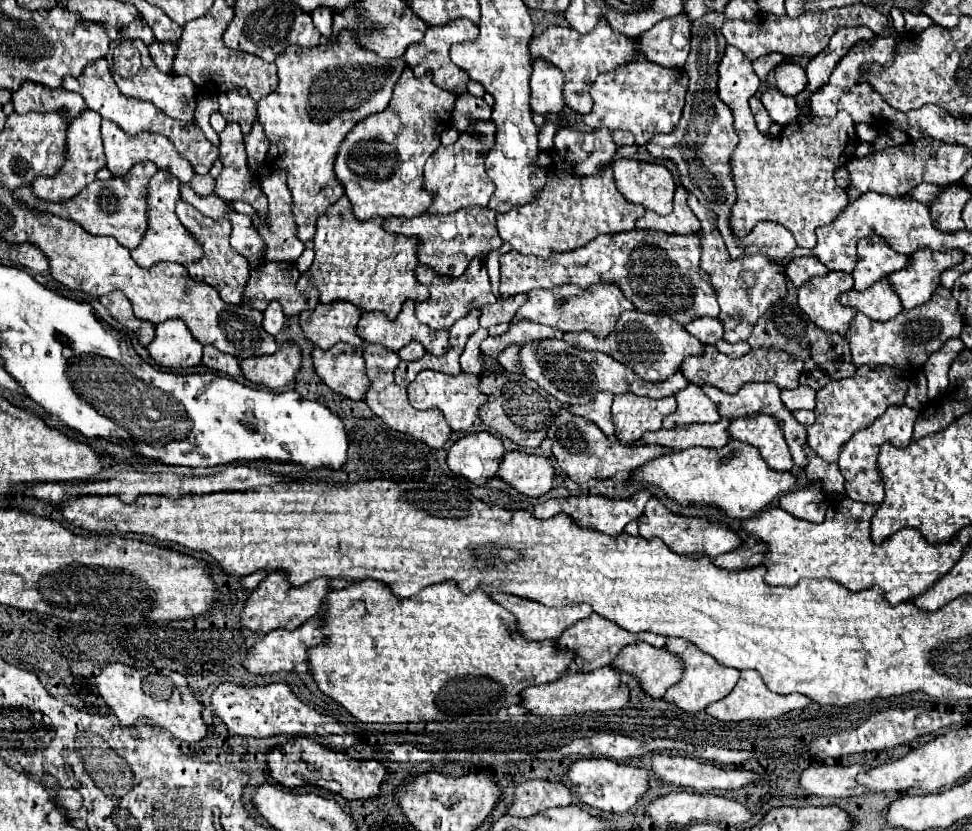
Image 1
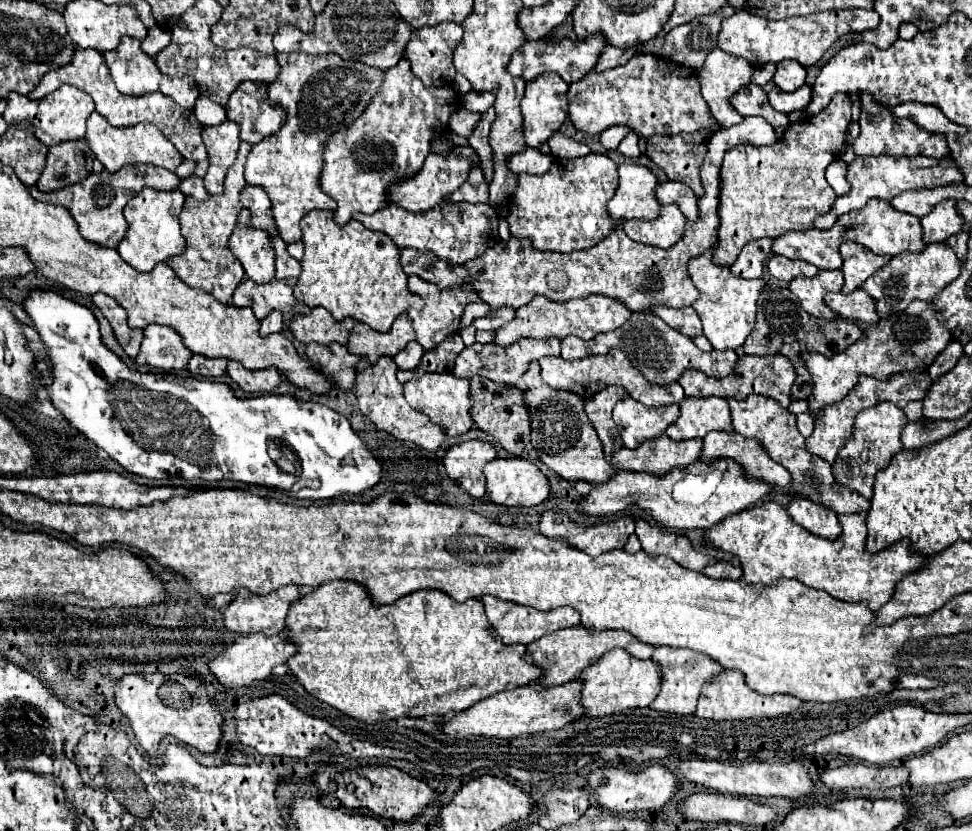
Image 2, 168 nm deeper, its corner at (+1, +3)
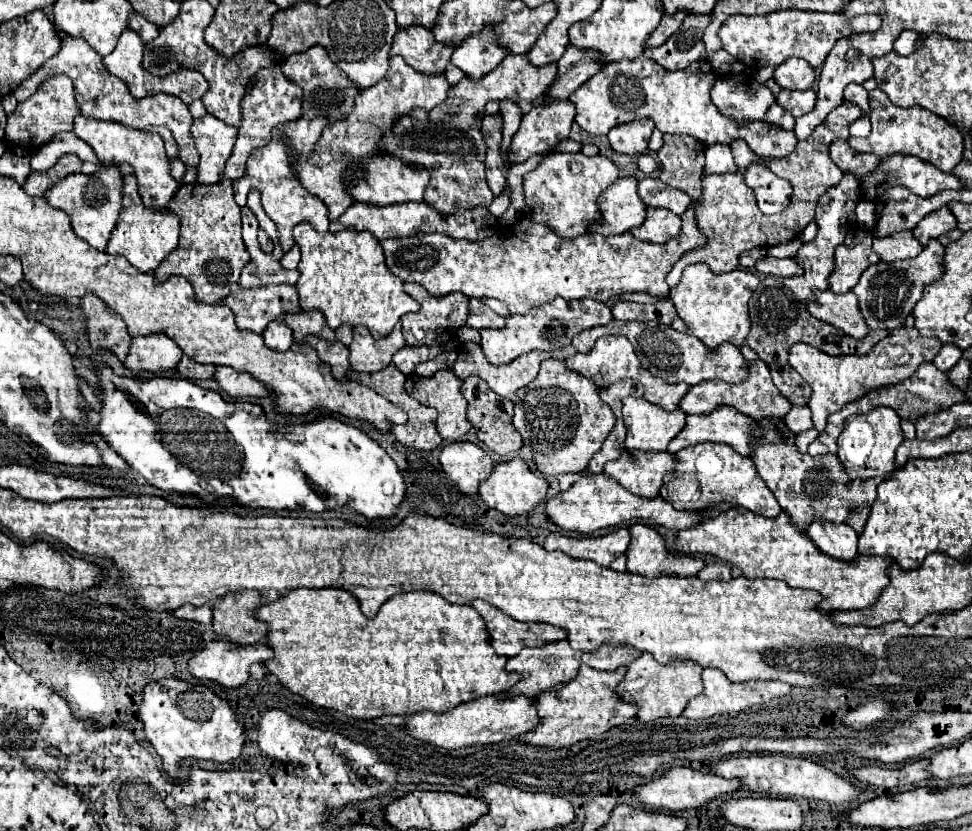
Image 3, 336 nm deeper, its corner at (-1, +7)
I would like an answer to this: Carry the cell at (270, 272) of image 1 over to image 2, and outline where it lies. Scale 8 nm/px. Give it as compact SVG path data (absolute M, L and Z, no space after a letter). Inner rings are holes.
M297 278L271 280L267 284L243 280L233 294L233 304L237 308L251 308L257 320L267 318L269 312L273 310L281 310L289 314L307 314L309 308L297 302L293 296L295 284L297 284Z

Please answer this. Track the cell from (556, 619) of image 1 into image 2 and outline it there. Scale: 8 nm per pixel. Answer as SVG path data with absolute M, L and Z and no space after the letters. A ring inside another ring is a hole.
M481 596L489 624L501 636L503 644L531 644L545 634L553 634L563 628L579 624L579 614L573 608L557 608L555 612L535 612L535 608L519 608L519 604L505 604L505 600L495 600L493 596Z

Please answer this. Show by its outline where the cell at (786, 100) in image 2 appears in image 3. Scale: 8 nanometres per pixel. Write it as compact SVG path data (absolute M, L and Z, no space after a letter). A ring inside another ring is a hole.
M781 90L777 96L777 104L791 112L795 118L807 114L815 106L815 92L813 90Z

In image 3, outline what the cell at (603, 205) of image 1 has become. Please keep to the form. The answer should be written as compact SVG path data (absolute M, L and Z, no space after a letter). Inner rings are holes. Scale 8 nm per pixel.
M577 152L547 156L537 170L523 176L525 206L521 208L521 218L545 224L561 238L577 238L589 232L589 224L597 224L597 220L601 220L597 198L617 180L617 176L617 166L601 154L585 156Z

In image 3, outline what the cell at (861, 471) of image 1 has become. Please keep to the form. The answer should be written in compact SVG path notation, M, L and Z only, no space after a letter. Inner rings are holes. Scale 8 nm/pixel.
M885 406L875 408L873 412L867 412L867 414L851 416L845 422L845 430L841 432L837 440L837 446L839 446L837 458L845 466L851 480L855 478L869 480L875 476L885 476L895 470L895 450L903 442L903 432L901 432L899 422L901 418L897 416L897 412Z

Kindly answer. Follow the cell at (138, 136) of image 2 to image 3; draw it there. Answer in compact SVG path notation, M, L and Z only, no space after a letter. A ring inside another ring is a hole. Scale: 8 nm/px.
M81 114L75 118L75 134L95 150L101 164L105 164L105 162L107 164L125 162L125 164L133 166L145 206L163 208L173 198L173 192L177 192L179 184L171 176L169 158L165 154L163 138L159 134L135 130L135 128L129 128L129 126L123 126L123 124L117 124L117 122L93 120L93 118L87 118L87 116L81 116Z

